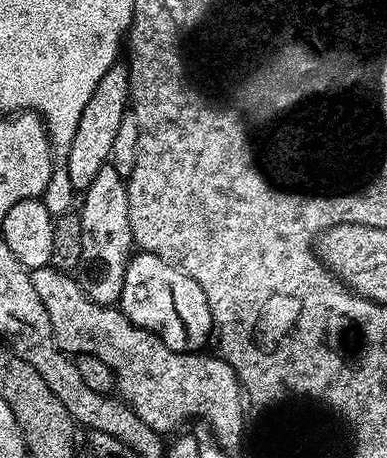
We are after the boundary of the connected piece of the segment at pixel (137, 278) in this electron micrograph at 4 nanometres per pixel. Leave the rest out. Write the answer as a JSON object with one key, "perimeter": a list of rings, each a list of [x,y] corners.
{"perimeter":[[[138,252],[126,263],[124,288],[120,292],[117,305],[132,324],[152,332],[168,348],[183,352],[198,352],[206,341],[211,341],[214,321],[204,296],[204,288],[184,276],[172,264],[160,260],[160,256]]]}

